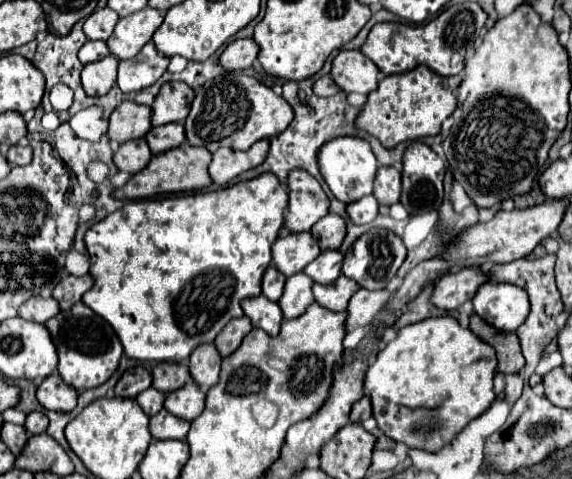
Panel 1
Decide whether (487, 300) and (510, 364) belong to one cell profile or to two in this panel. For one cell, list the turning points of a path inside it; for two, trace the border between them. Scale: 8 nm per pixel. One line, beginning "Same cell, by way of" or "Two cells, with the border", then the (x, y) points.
Two cells, with the border (474, 314), (476, 314), (476, 316), (481, 317), (482, 320), (486, 321), (486, 324), (492, 325), (495, 329), (500, 329), (505, 333), (516, 333)

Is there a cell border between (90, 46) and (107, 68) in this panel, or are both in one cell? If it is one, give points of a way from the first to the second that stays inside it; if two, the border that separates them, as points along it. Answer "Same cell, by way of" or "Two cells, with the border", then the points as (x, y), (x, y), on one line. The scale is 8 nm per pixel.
Two cells, with the border (82, 66), (88, 65), (89, 63), (100, 61), (101, 59), (104, 59), (105, 57), (112, 55)

